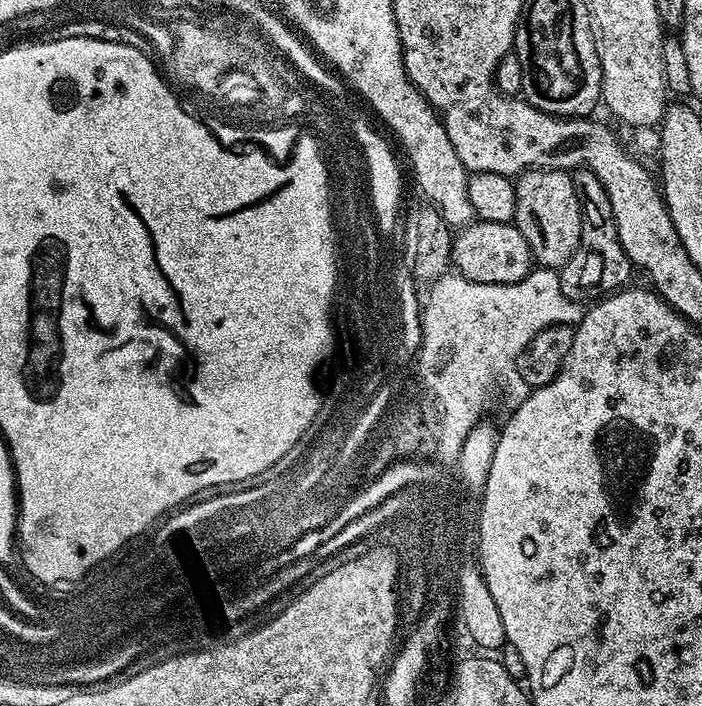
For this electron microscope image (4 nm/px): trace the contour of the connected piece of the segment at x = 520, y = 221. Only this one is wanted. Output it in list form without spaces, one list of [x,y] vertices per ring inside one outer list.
[[[529,168],[515,177],[516,228],[526,238],[532,259],[545,269],[559,270],[572,259],[582,230],[582,211],[574,182],[567,171],[558,168]]]

